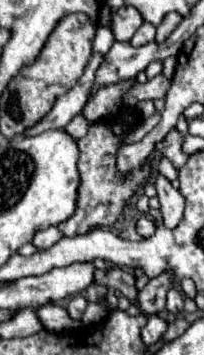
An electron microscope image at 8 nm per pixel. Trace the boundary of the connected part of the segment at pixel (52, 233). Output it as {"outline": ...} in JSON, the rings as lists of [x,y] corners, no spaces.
{"outline":[[[47,227],[47,229],[43,229],[43,231],[37,231],[31,243],[33,243],[37,249],[49,249],[49,247],[55,245],[61,237],[63,237],[63,235],[59,233],[57,227]]]}

